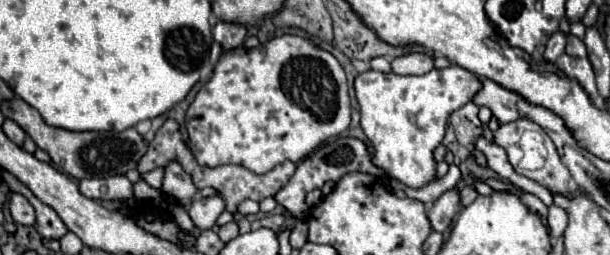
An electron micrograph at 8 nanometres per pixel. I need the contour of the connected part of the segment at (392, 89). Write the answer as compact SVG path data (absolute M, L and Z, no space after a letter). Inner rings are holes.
M451 64L443 70L431 70L423 76L399 76L399 74L383 74L375 70L367 70L355 78L355 92L361 112L361 128L373 146L373 164L377 164L385 174L399 180L407 188L421 188L433 180L437 162L433 158L433 150L443 142L445 122L451 112L465 106L473 100L473 96L481 90L481 78L473 72Z

